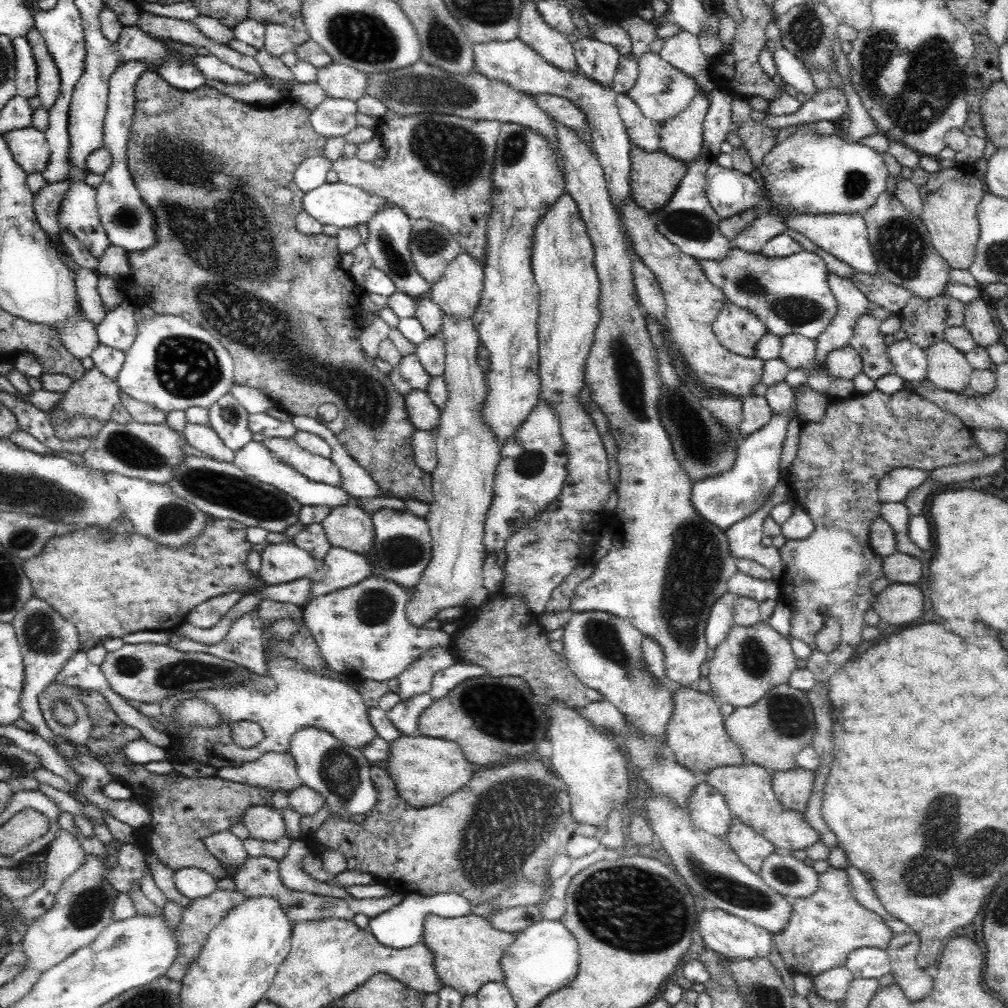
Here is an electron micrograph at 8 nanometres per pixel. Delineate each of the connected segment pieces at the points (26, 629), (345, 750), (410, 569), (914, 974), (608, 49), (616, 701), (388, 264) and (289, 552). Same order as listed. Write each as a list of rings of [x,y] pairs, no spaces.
[[[33,596],[24,603],[22,610],[16,613],[11,622],[17,634],[17,639],[21,647],[24,658],[25,681],[23,693],[21,694],[21,705],[23,706],[23,719],[34,726],[40,736],[44,737],[53,747],[54,742],[59,738],[54,736],[52,729],[48,727],[40,707],[38,706],[38,694],[42,693],[44,686],[48,686],[64,663],[79,652],[80,641],[78,641],[78,631],[71,625],[57,610],[48,604],[44,599]]]
[[[302,726],[298,728],[290,738],[289,753],[294,757],[297,773],[301,781],[312,790],[324,797],[329,814],[337,814],[340,818],[347,820],[352,814],[367,815],[371,808],[377,803],[377,791],[370,776],[372,763],[362,754],[360,749],[349,747],[338,738],[332,736],[329,730],[321,730],[315,726]]]
[[[388,507],[373,513],[371,518],[376,530],[376,562],[371,564],[374,577],[394,581],[406,590],[413,589],[420,583],[424,570],[432,560],[432,536],[427,518]]]
[[[912,930],[895,934],[887,948],[895,983],[910,1000],[926,998],[932,991],[933,977],[917,962],[921,940]]]
[[[580,38],[578,42],[572,44],[572,47],[580,73],[604,86],[613,86],[621,58],[616,47],[589,38]]]
[[[588,610],[574,613],[563,629],[564,652],[570,670],[588,688],[601,692],[608,702],[611,702],[622,714],[625,720],[633,722],[633,726],[643,732],[658,738],[666,738],[666,724],[672,714],[672,688],[660,683],[654,683],[648,675],[642,673],[641,634],[637,628],[624,618],[600,610]]]
[[[386,200],[386,204],[376,208],[376,212],[368,218],[366,224],[368,236],[365,247],[373,260],[373,266],[383,270],[394,281],[397,290],[408,294],[413,299],[429,292],[430,285],[420,276],[411,257],[409,244],[412,220],[407,215],[407,211],[403,210],[402,206]]]
[[[292,542],[268,544],[262,554],[259,572],[264,585],[301,583],[311,574],[318,572],[324,560],[312,559],[308,551]]]

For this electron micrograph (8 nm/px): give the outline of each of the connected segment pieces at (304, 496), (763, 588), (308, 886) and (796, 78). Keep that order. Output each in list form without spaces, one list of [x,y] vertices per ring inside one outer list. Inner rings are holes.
[[[250,441],[244,448],[235,451],[235,463],[244,471],[244,474],[257,478],[260,482],[275,486],[283,490],[286,494],[293,496],[303,506],[328,506],[330,509],[347,505],[350,503],[351,496],[346,494],[342,488],[328,486],[321,482],[312,482],[298,471],[292,469],[286,463],[280,463],[276,456],[272,455],[260,441]]]
[[[738,570],[728,580],[728,591],[734,597],[748,597],[762,602],[767,599],[777,599],[781,595],[781,584],[774,579],[764,580],[744,574]]]
[[[307,840],[301,842],[293,842],[289,846],[288,852],[286,852],[286,856],[279,861],[279,870],[278,875],[280,875],[280,881],[284,883],[287,889],[298,892],[298,894],[307,894],[311,892],[312,895],[322,895],[322,896],[331,896],[339,899],[356,899],[352,894],[348,894],[346,892],[345,887],[340,886],[330,886],[328,883],[322,883],[317,881],[316,879],[310,878],[309,873],[307,873],[301,867],[302,861],[306,858],[314,856],[314,850],[310,846],[310,842]]]
[[[781,45],[776,46],[773,53],[776,73],[782,79],[784,86],[797,88],[806,98],[814,98],[818,90],[814,86],[811,74],[806,71],[804,64]]]

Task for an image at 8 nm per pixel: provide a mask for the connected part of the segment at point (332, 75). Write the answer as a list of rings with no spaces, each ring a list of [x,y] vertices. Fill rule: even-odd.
[[[341,63],[320,68],[317,82],[325,90],[325,97],[332,99],[358,101],[367,94],[368,76]]]

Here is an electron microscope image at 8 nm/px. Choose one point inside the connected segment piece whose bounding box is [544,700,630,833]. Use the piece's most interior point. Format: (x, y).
(592, 766)

